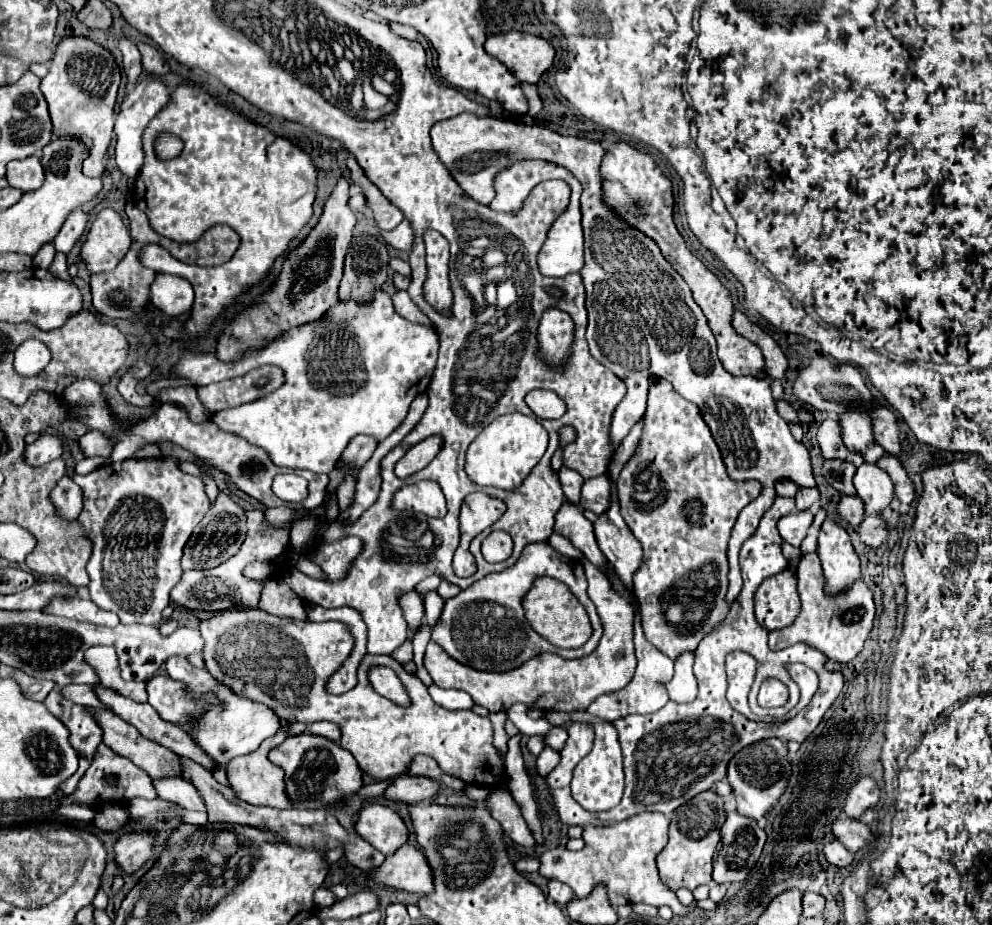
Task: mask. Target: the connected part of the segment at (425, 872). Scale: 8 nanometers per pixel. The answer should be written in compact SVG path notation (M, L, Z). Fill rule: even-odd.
M400 846L392 856L384 860L382 866L368 870L366 876L372 882L382 886L390 886L404 892L414 894L430 894L434 892L434 880L430 866L416 846Z

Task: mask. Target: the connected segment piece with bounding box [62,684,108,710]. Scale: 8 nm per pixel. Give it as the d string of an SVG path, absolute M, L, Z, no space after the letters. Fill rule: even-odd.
M72 684L72 686L64 686L62 688L64 698L70 698L72 702L84 704L84 706L92 706L92 708L108 708L100 702L100 698L96 696L96 692L90 686L82 686L82 684Z

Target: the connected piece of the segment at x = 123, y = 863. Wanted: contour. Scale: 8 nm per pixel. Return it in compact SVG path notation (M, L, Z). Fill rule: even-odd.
M142 830L124 834L114 844L114 860L126 874L134 874L152 858L152 844L154 832Z

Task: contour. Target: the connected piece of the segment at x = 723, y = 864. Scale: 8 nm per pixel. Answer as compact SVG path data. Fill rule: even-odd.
M728 812L728 820L726 826L722 828L722 840L720 840L720 848L714 856L714 884L732 884L732 882L742 882L748 872L756 866L762 848L766 844L766 832L758 826L758 822L740 816L736 812ZM756 838L756 840L750 840Z

